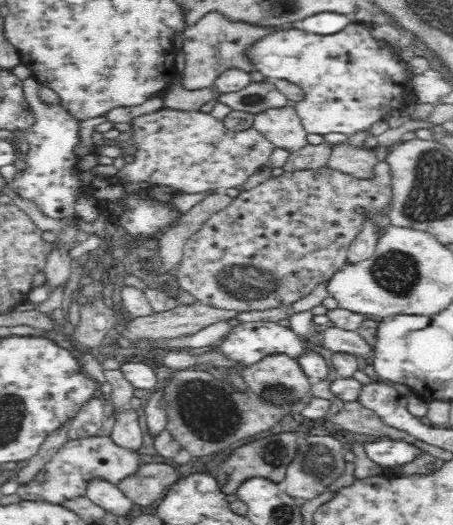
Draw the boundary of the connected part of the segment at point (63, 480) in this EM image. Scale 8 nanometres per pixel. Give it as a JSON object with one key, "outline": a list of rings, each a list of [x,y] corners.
{"outline":[[[94,435],[67,439],[53,454],[33,481],[17,488],[16,493],[20,495],[21,500],[61,506],[64,501],[85,496],[92,480],[103,480],[117,486],[120,481],[137,475],[143,467],[138,449],[117,445],[111,436]]]}

